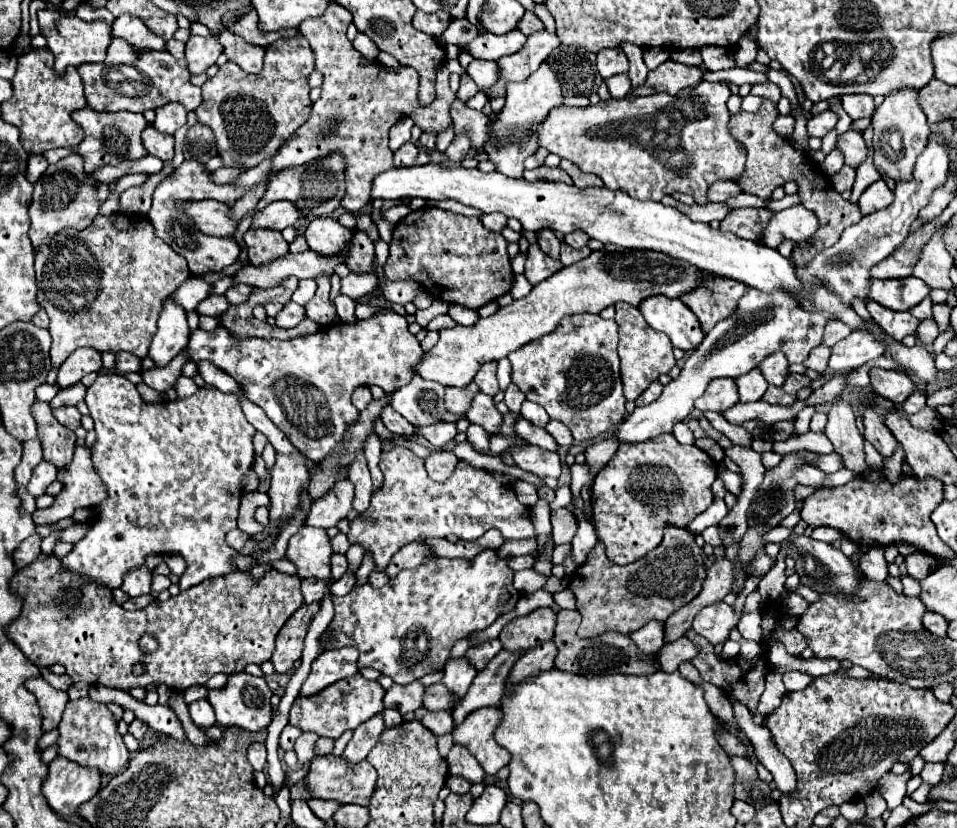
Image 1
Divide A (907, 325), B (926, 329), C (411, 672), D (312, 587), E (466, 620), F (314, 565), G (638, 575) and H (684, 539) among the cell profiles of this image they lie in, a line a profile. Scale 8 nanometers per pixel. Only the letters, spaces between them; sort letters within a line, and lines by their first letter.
A
B
C E
D
F
G H

